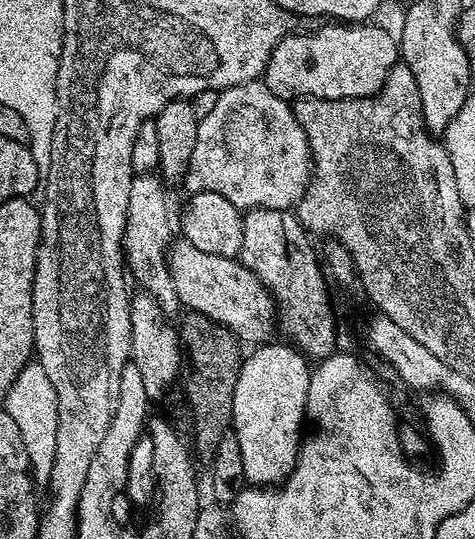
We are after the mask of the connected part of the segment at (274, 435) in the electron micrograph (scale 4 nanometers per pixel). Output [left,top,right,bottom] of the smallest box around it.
[232,340,311,488]

